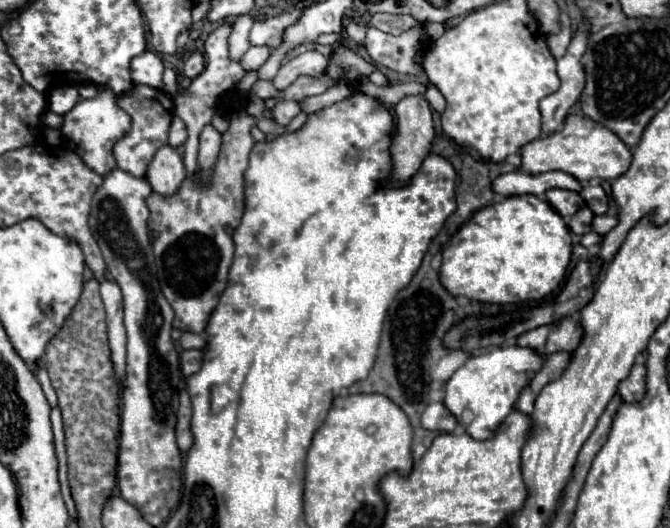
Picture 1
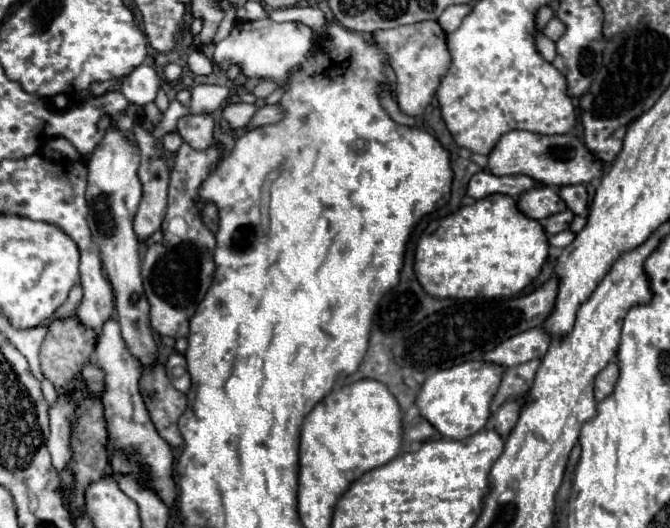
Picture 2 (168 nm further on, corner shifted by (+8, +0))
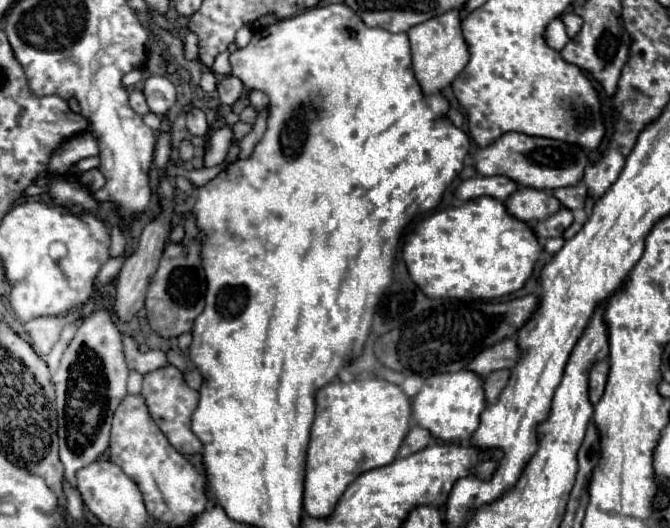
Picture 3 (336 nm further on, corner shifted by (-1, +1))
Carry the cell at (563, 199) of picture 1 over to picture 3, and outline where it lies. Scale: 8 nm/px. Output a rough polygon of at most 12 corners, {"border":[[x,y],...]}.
{"border":[[519,188],[505,206],[523,222],[545,220],[561,208],[551,192]]}

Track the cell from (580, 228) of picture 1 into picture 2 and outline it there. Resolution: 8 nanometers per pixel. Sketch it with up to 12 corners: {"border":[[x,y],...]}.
{"border":[[574,213],[550,215],[544,221],[548,235],[556,235],[570,227]]}

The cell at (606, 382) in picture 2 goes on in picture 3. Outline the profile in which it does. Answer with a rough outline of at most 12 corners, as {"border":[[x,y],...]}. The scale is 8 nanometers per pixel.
{"border":[[607,360],[593,366],[589,392],[593,404],[603,396],[607,384]]}

